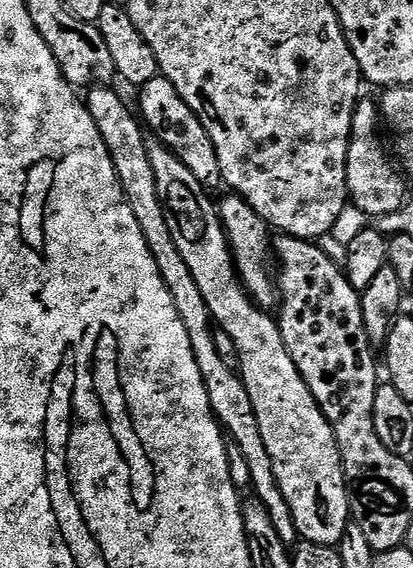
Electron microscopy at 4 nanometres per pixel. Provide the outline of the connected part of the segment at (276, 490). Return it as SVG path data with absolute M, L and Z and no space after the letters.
M111 87L88 88L85 93L87 110L89 115L93 115L93 123L97 123L97 131L101 131L101 139L105 139L105 147L113 159L117 179L125 191L125 199L129 207L133 207L137 227L141 227L141 235L145 235L145 243L149 243L153 263L157 263L157 271L161 271L161 279L169 295L173 295L173 307L177 307L177 315L181 315L181 323L185 323L185 332L189 334L189 347L193 347L193 359L197 359L197 371L201 371L211 410L215 412L215 420L219 422L224 434L240 447L245 455L252 475L251 489L254 496L258 497L261 503L265 503L265 511L269 511L269 519L273 519L273 527L277 527L281 543L288 547L294 546L300 540L300 535L293 523L289 503L285 503L285 495L281 495L281 487L277 487L277 475L273 475L273 459L269 459L269 451L265 451L265 439L261 439L261 427L257 427L257 411L253 411L253 399L249 399L249 391L245 391L243 378L238 372L230 370L221 359L214 342L217 329L212 322L209 307L205 307L201 290L197 287L185 259L181 259L177 243L173 243L173 231L169 231L169 223L165 223L161 199L157 199L153 163L149 163L144 126L133 112L132 106L130 109L113 90Z

